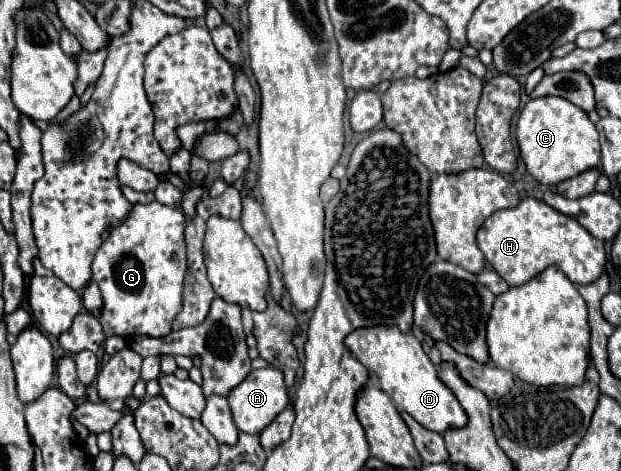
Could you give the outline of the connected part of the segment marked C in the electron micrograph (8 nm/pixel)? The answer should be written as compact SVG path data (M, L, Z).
M544 96L530 100L520 112L516 138L526 170L542 184L560 184L580 172L600 166L598 130L588 114L566 98Z

